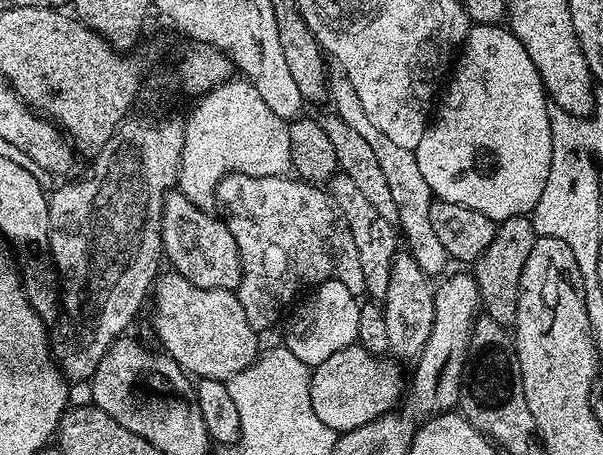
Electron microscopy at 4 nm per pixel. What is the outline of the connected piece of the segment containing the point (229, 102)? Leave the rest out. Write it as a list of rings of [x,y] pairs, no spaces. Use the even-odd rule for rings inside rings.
[[[229,80],[203,95],[184,122],[178,190],[205,211],[215,211],[216,185],[228,174],[284,176],[292,170],[288,122],[274,116],[247,80]]]

